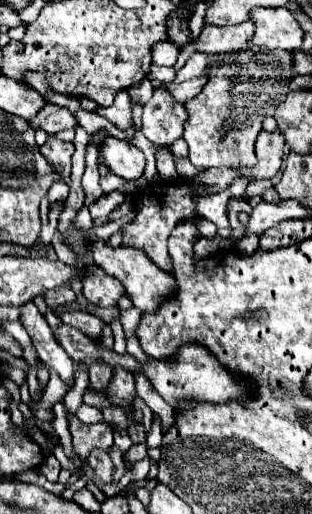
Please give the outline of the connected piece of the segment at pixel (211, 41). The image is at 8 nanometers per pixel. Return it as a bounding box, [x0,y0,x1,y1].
[175,22,253,70]

